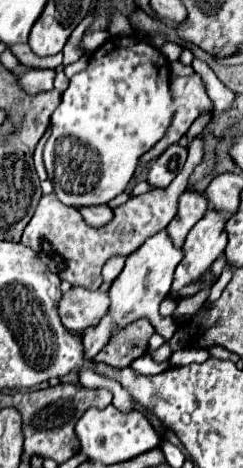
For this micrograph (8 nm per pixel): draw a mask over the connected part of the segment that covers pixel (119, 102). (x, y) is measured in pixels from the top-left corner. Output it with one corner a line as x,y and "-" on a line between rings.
111,37
89,59
89,67
71,77
59,107
51,115
53,133
45,143
43,159
49,181
65,205
105,205
125,191
139,157
155,145
169,127
175,113
169,93
169,61
165,55
137,37

